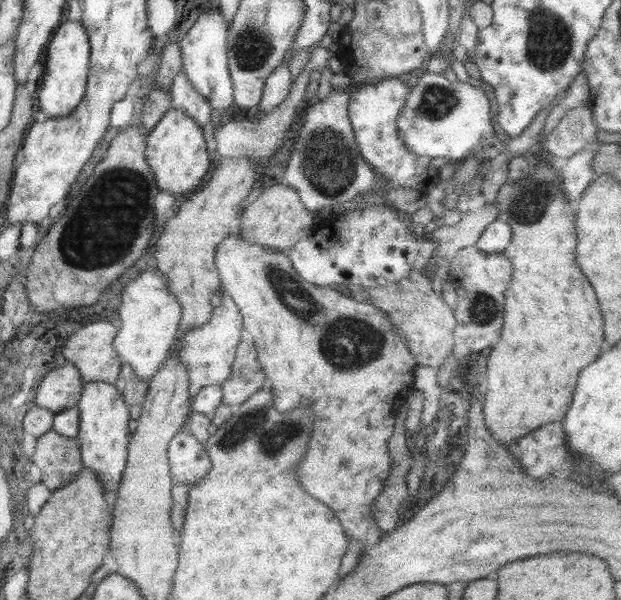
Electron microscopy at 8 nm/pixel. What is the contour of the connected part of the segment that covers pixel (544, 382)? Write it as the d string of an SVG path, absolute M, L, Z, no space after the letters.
M542 154L542 160L540 160L538 164L532 164L532 166L527 178L522 177L517 181L508 178L500 187L497 197L495 198L497 212L499 212L497 218L500 220L505 219L512 229L513 235L510 244L503 250L503 253L512 263L513 271L510 286L508 286L506 292L504 292L504 296L506 296L506 308L504 308L504 310L506 310L506 312L504 312L502 336L500 336L500 342L496 344L496 348L493 348L488 356L488 372L486 373L488 385L482 391L482 403L485 423L490 432L491 439L507 448L515 445L521 436L528 434L540 425L563 420L569 409L569 404L572 402L574 386L576 386L576 378L578 378L580 370L600 356L600 346L602 346L602 342L604 342L604 320L602 320L602 314L600 314L600 308L598 308L598 300L596 300L596 296L594 296L594 288L592 288L590 282L584 278L584 274L580 272L580 268L578 268L578 264L576 264L576 254L574 254L576 250L574 250L574 248L576 248L578 240L576 240L576 234L574 234L574 232L576 232L576 226L574 226L575 208L567 201L561 187L560 175L556 172L556 169L550 161L548 161L548 158L544 160L544 154Z

